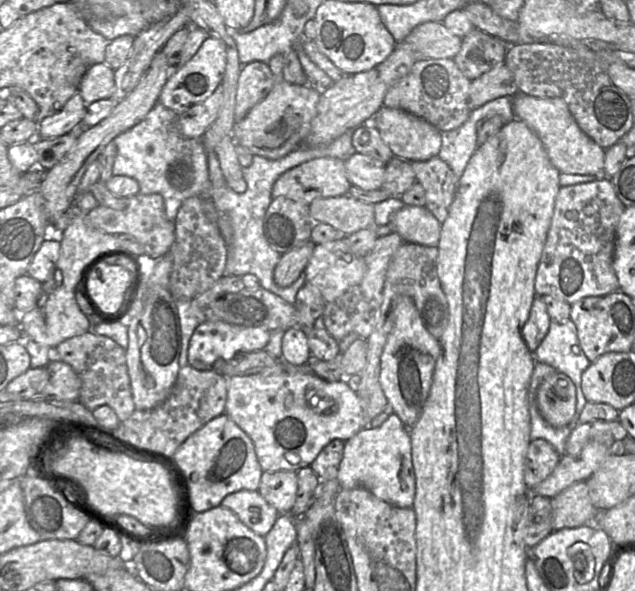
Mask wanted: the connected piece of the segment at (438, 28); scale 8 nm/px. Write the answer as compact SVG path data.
M425 22L416 26L403 40L420 58L454 58L460 51L462 38L452 34L441 22Z

